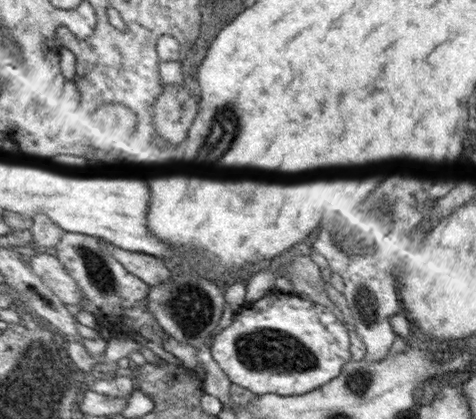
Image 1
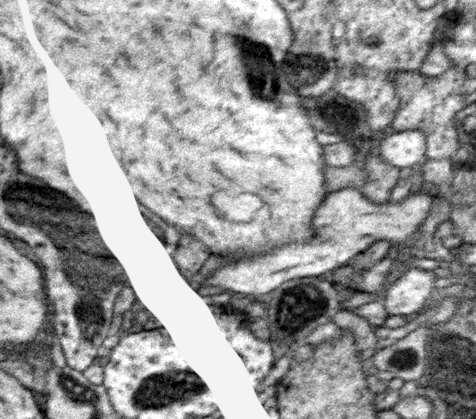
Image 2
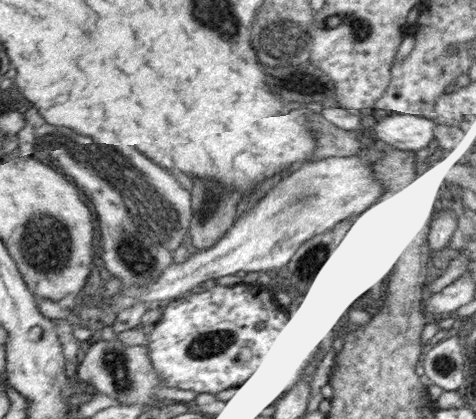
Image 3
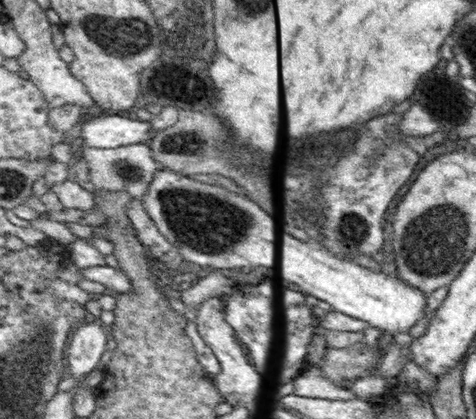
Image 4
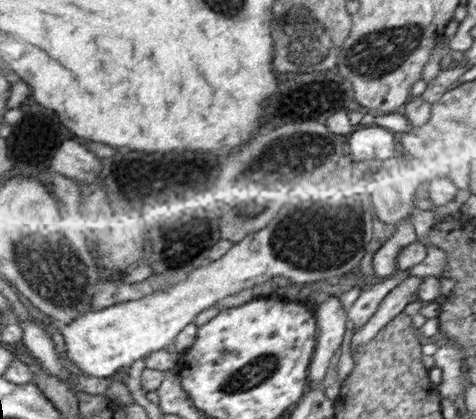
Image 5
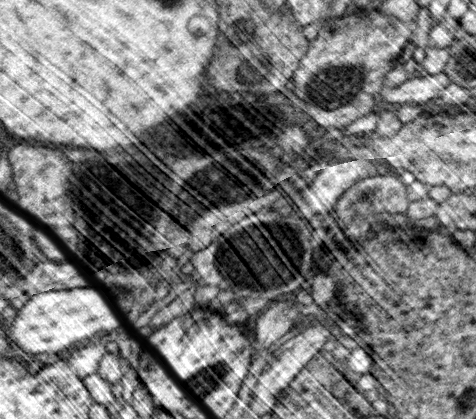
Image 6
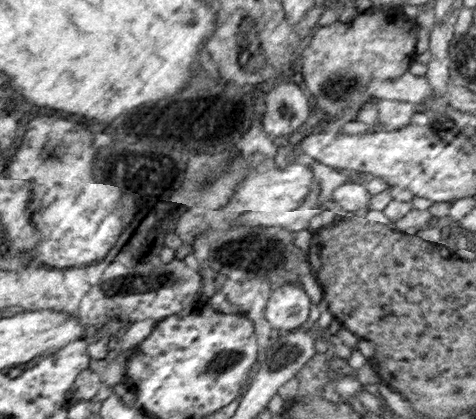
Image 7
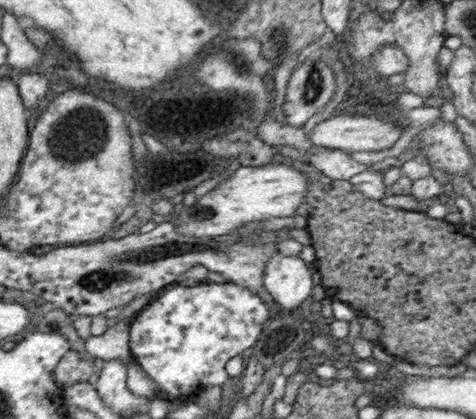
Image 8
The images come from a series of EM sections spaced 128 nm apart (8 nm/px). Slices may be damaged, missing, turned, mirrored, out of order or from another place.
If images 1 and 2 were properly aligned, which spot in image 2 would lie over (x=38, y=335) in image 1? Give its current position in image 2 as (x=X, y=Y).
(x=457, y=338)

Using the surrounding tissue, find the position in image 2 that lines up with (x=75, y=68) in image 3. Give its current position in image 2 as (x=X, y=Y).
(x=78, y=80)

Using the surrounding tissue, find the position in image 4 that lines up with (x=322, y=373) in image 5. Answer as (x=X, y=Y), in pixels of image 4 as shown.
(x=223, y=353)

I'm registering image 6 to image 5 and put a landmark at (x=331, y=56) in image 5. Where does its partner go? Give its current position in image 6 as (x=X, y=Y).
(x=285, y=80)

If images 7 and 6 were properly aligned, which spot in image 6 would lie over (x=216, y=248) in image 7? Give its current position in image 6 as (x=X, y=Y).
(x=220, y=246)

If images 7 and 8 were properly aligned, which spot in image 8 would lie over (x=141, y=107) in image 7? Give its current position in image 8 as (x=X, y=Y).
(x=166, y=103)

